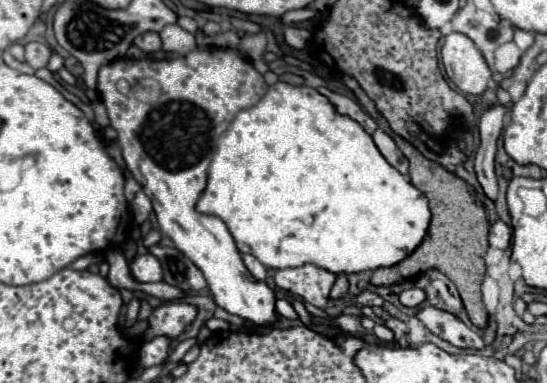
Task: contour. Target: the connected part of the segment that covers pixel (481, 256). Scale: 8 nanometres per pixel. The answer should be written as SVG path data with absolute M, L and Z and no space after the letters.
M345 75L343 83L355 93L359 103L365 105L365 109L371 113L371 117L377 121L377 125L383 131L387 131L393 137L393 141L399 145L399 149L405 153L405 157L409 159L411 183L427 197L429 209L431 209L431 225L429 225L429 231L427 231L427 237L423 239L423 243L407 259L399 261L397 265L375 269L371 283L373 285L403 283L405 279L415 279L423 271L437 267L441 273L445 273L457 285L463 305L469 313L469 319L473 321L473 331L482 333L483 331L477 327L483 329L487 325L487 311L485 311L483 301L481 301L481 281L485 277L485 251L489 247L489 243L487 243L489 221L487 221L483 203L477 199L477 193L473 191L473 187L469 187L463 179L459 179L455 173L447 171L445 167L429 161L417 149L413 149L413 145L409 145L403 137L393 133L389 129L385 117L375 111L375 107L371 105L371 99L365 95L365 91L359 87L359 83L351 75Z

